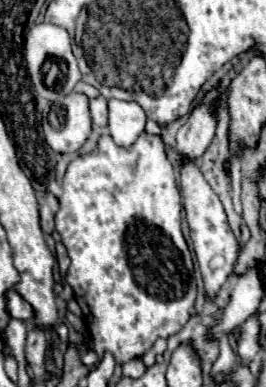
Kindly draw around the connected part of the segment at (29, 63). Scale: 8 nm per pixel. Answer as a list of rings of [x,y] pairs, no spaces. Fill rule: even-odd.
[[[50,23],[34,25],[30,31],[26,32],[24,60],[32,79],[40,81],[40,69],[48,57],[70,57],[70,59],[74,59],[72,47],[68,45],[68,39],[70,37],[62,27],[56,27]],[[68,47],[70,47],[70,53],[68,53]]]

